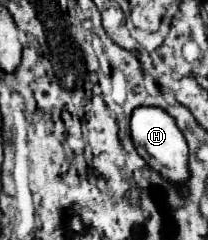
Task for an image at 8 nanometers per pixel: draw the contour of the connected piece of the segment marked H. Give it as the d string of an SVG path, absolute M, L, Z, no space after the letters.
M137 107L131 117L131 139L133 139L139 155L147 161L147 165L153 171L163 175L163 179L175 183L177 189L185 187L187 179L191 179L191 171L187 167L189 147L187 147L183 133L175 125L175 119L169 113L165 113L159 107Z

